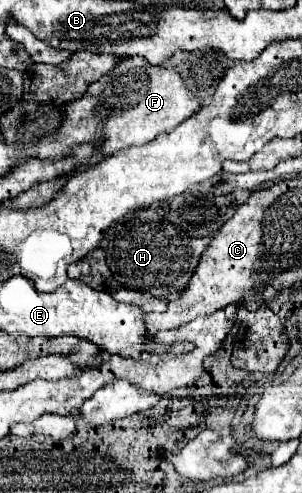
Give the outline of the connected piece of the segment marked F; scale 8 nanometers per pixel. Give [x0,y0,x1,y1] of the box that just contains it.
[31,57,201,159]

